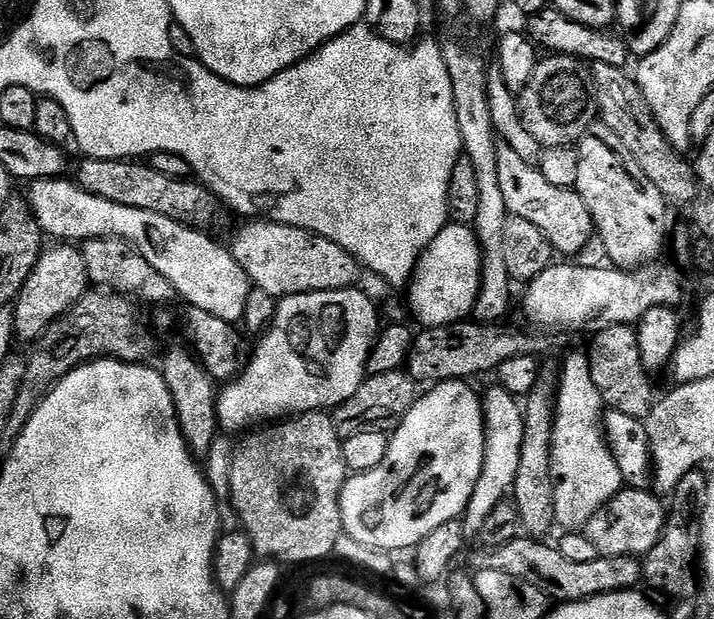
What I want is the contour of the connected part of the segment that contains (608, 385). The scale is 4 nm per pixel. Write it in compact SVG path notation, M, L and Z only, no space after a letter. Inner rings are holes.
M631 324L601 328L591 339L592 349L587 349L586 355L590 374L593 375L594 385L597 386L603 403L613 412L630 414L630 418L635 420L646 419L654 403L653 377L644 369L636 328Z

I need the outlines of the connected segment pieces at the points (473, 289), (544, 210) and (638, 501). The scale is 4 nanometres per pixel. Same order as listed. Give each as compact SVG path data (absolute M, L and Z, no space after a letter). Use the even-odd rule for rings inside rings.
M449 222L445 224L434 242L420 256L416 271L407 285L407 303L411 315L424 328L447 328L467 321L473 315L480 289L480 271L484 257L475 231L469 225Z
M506 143L500 144L498 150L498 178L502 185L502 194L506 197L506 206L511 215L526 218L533 226L538 226L546 238L550 238L553 249L561 257L576 258L580 251L594 240L594 223L592 214L583 197L575 187L554 186L540 173L536 164L528 164Z
M625 487L608 504L604 504L583 526L582 531L594 542L601 556L634 556L643 558L656 545L666 519L661 497L642 488Z

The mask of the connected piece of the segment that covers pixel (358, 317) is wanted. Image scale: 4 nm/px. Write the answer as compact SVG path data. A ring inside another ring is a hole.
M359 287L311 292L283 297L277 303L273 318L260 345L255 345L244 371L235 380L225 383L216 398L216 419L228 432L255 429L265 422L279 422L301 416L303 412L322 412L346 402L366 379L368 355L378 335L378 308Z

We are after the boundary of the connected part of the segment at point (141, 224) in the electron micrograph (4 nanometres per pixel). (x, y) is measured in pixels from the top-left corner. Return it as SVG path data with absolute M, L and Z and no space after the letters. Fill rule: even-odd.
M45 178L31 181L26 197L36 220L40 223L45 235L56 242L83 242L85 240L103 240L115 238L125 240L129 246L139 252L166 282L170 282L173 293L185 300L188 308L206 310L206 314L214 314L214 318L243 321L246 310L246 300L250 289L248 276L238 266L238 262L232 256L227 247L224 248L216 240L211 240L207 231L201 230L190 224L183 224L174 218L166 218L166 214L158 214L154 210L140 210L138 206L126 206L122 202L112 202L110 198L104 198L96 193L90 193L81 184L72 178Z

